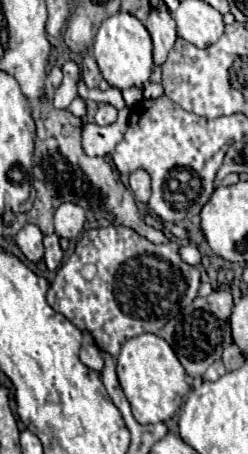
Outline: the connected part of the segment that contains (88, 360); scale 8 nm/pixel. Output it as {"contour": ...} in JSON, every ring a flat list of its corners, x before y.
{"contour":[[84,343,82,345,82,349,80,349,80,361,88,369,92,369,96,373,102,373,102,369,104,369,104,357,100,355,100,351,98,351,98,347,94,343]]}

